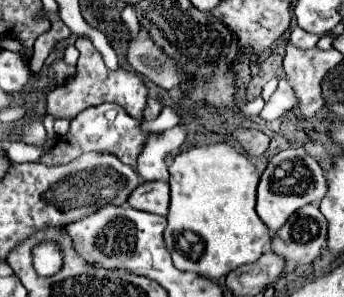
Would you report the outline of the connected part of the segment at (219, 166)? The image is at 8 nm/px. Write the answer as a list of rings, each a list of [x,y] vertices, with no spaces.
[[[229,142],[195,146],[169,166],[171,204],[163,240],[179,270],[219,280],[231,270],[255,262],[269,244],[269,230],[255,212],[259,174],[255,164]]]

